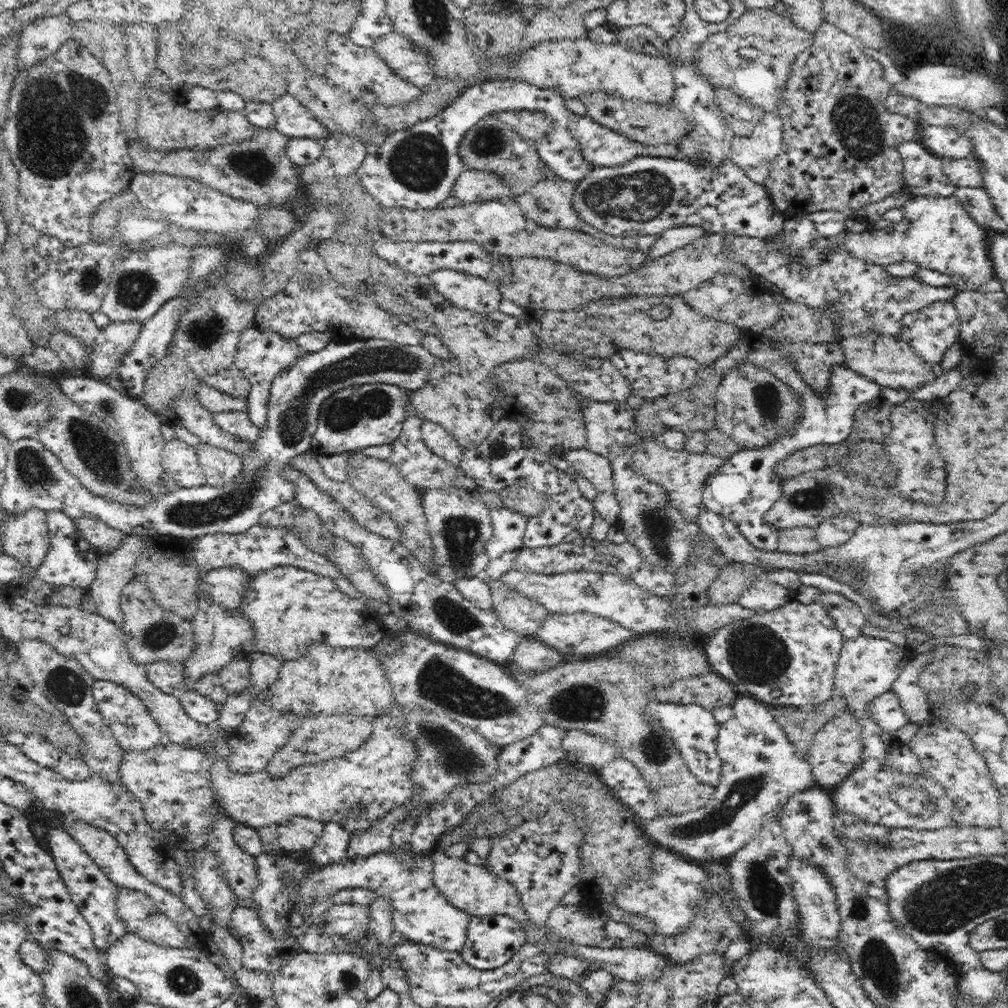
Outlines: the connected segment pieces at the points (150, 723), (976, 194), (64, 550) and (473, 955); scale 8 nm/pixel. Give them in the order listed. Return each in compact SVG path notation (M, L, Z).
M102 679L93 682L91 691L100 714L107 721L114 738L125 751L145 751L159 744L161 728L157 720L148 712L141 698L132 694L124 685Z
M957 187L953 195L969 217L978 225L994 231L1007 232L1006 223L996 212L993 200L983 187Z
M48 511L46 524L50 544L46 556L35 572L35 576L55 586L79 586L87 591L92 582L96 580L100 560L96 550L86 540L86 537L80 534L81 530L77 525L77 520L68 515L60 511Z
M494 914L489 916L473 916L467 926L467 937L464 946L459 950L464 962L478 970L492 970L504 966L528 942L526 931L514 918Z

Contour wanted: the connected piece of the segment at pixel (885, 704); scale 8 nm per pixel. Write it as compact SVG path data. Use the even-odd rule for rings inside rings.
M892 690L878 695L870 702L870 715L884 732L892 736L910 723L900 706L899 698Z

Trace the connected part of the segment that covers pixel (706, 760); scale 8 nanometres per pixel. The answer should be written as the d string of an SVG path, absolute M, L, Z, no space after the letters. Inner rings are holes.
M650 702L645 704L644 716L649 724L655 724L667 730L667 734L692 774L695 774L703 783L717 785L721 771L721 760L715 747L719 723L714 719L711 711L707 711L698 704Z

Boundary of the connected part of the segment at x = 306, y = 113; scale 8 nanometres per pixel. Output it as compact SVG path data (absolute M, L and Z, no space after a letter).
M283 94L272 105L274 117L276 117L274 127L290 139L308 137L324 140L328 137L326 127L312 117L310 111L294 96Z

